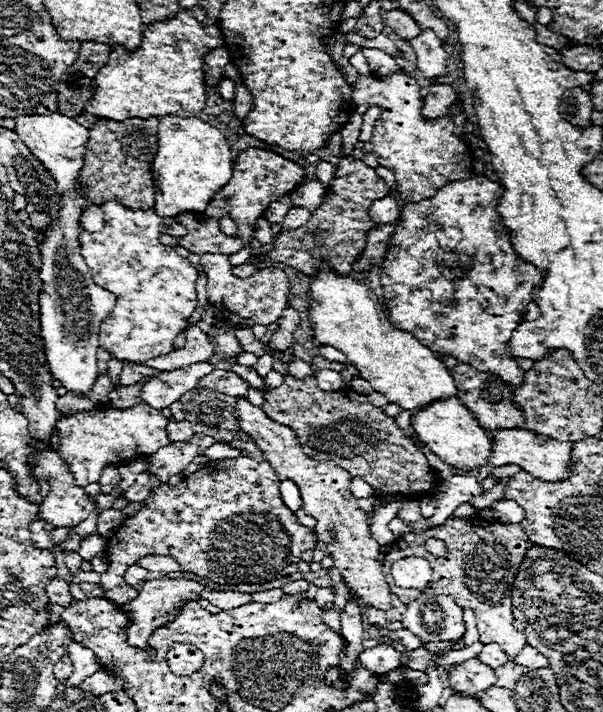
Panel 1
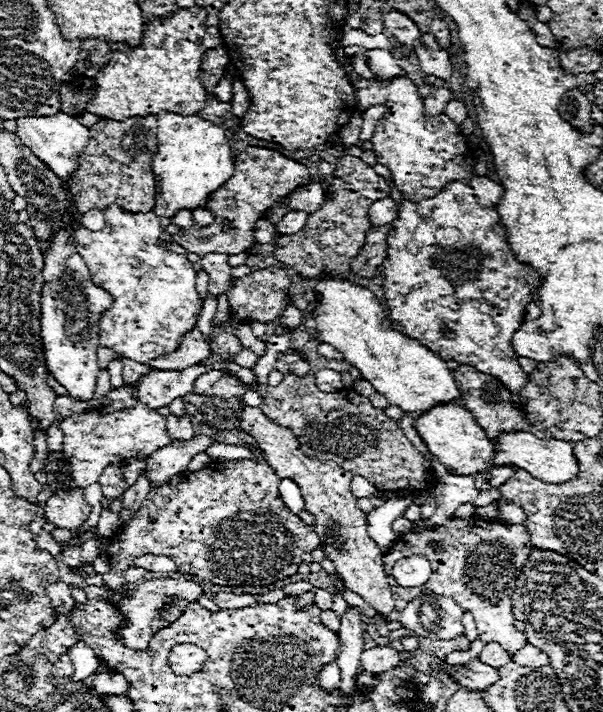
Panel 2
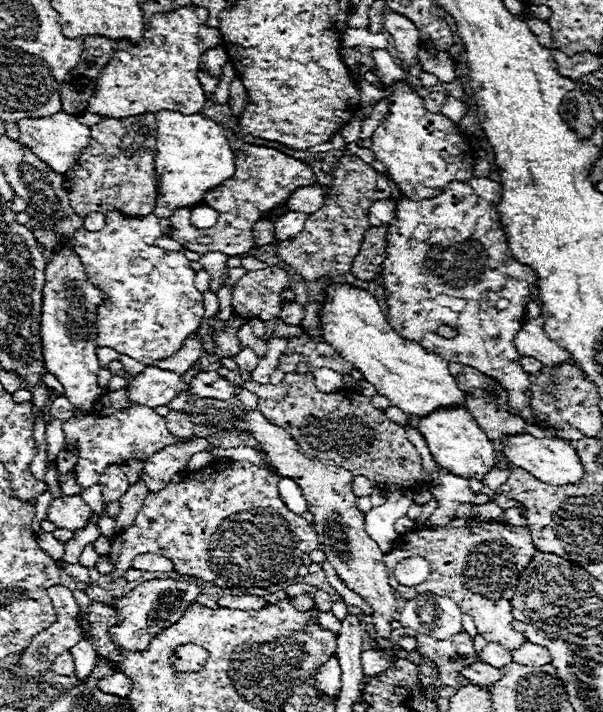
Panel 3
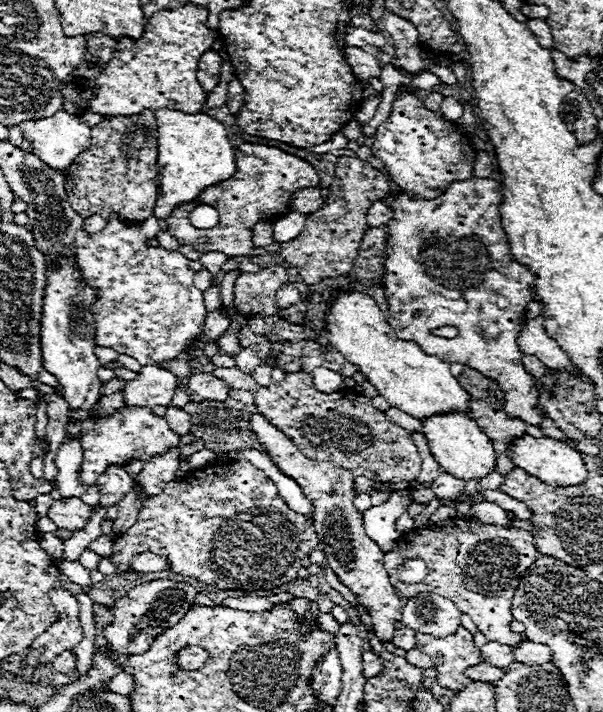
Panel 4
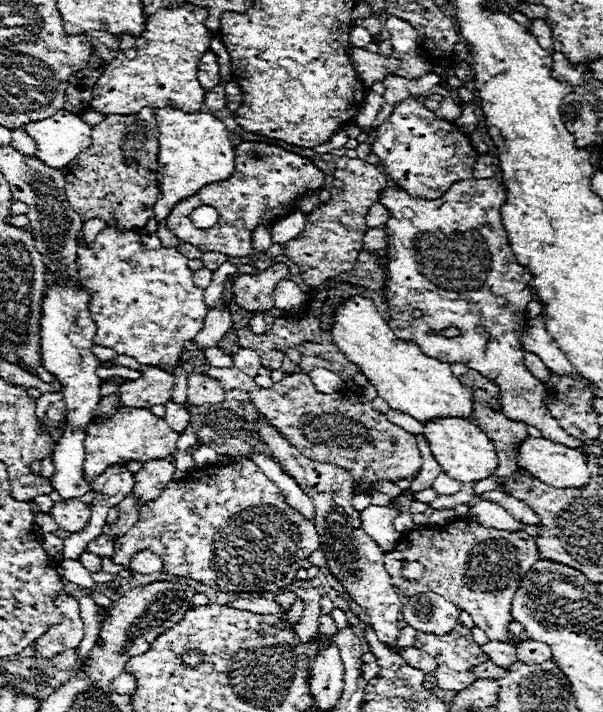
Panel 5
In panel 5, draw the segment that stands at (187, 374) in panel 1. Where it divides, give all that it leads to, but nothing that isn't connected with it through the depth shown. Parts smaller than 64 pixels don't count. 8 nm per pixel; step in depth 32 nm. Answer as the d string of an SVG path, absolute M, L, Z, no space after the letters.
M142 366L140 378L120 386L120 402L126 408L152 408L156 404L166 404L172 398L174 376L158 366Z

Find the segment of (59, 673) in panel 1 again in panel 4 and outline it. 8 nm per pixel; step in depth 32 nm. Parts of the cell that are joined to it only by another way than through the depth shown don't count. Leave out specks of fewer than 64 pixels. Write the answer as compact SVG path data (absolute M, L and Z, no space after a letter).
M66 650L64 654L60 654L60 656L56 656L52 660L52 666L54 666L54 670L58 670L62 674L68 674L68 672L76 670L76 658L74 658L74 654L70 650Z

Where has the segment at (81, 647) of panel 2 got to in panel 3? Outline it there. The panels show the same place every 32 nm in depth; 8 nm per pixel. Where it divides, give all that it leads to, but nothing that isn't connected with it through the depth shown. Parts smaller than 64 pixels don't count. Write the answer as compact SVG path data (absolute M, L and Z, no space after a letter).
M78 642L76 646L72 646L70 654L72 654L74 666L76 666L74 678L76 680L86 678L94 670L94 666L96 666L96 652L94 652L92 644L90 642Z

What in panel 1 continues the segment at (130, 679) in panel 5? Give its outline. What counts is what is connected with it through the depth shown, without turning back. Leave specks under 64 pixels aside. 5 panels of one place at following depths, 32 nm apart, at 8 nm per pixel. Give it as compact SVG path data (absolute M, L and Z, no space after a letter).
M98 670L96 674L92 674L90 678L86 678L80 684L80 690L90 692L94 696L100 696L104 692L124 690L124 682L120 678L112 678L110 674L106 674L104 670Z

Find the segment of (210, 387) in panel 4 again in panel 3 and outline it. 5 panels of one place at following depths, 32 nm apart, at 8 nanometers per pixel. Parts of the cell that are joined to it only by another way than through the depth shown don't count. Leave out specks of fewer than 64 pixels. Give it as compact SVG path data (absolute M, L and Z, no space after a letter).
M200 372L192 380L190 394L198 396L198 398L220 398L220 400L228 400L234 394L238 394L240 390L242 388L236 388L232 382L228 382L226 378L222 378L218 372Z

